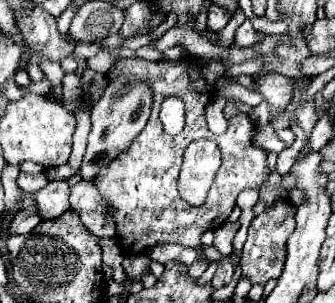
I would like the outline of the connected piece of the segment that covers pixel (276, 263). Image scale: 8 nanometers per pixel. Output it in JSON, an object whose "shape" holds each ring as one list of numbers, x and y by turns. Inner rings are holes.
{"shape":[[277,202,275,206,269,206,263,214,253,218,241,256,243,276,247,276,253,284,267,284,271,278,279,278,279,274,283,272,287,256,287,238,295,228,293,216,295,216,295,206,291,202]]}

